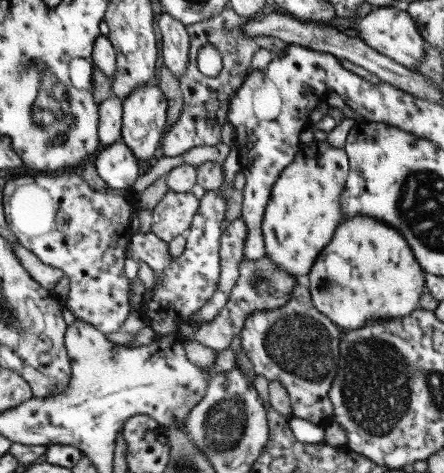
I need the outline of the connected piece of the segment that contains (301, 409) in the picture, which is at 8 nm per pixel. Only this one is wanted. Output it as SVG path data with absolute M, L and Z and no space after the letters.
M301 276L298 278L298 285L293 289L292 298L290 296L285 306L252 312L244 322L241 347L253 364L256 376L264 376L269 382L282 382L289 394L292 418L309 421L325 428L334 421L334 406L328 394L338 369L341 330L315 308L308 286L308 277Z

